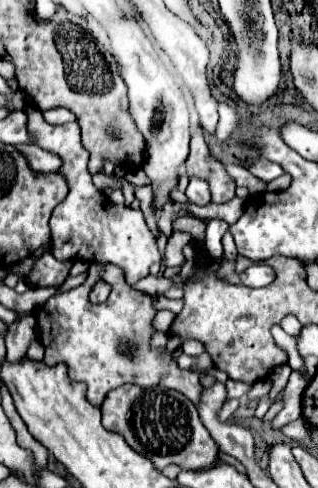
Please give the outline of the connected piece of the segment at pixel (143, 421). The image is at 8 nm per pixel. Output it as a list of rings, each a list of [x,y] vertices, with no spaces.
[[[125,384],[123,388],[115,388],[105,396],[101,412],[103,426],[119,432],[135,452],[149,458],[159,470],[169,464],[177,464],[183,470],[203,470],[217,462],[219,448],[211,440],[207,428],[201,424],[195,404],[177,390]]]

